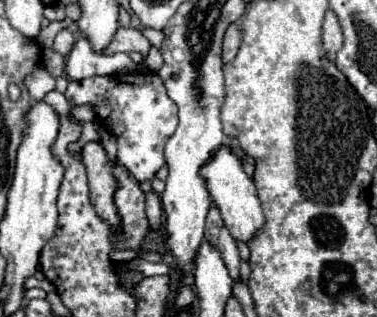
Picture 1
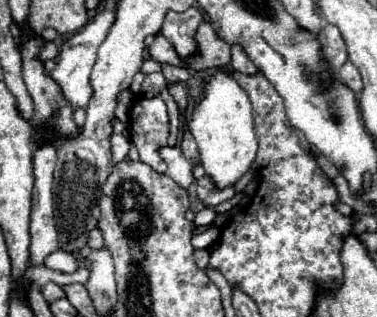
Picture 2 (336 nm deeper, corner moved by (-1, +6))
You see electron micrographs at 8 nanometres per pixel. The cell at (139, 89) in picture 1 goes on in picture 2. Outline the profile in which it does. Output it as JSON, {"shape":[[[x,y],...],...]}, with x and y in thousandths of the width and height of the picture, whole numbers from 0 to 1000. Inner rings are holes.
{"shape":[[[361,303],[345,347],[345,410],[350,454],[366,467],[371,511],[393,517],[414,543],[440,543],[424,467],[440,461],[451,385],[440,353],[440,322],[424,303]]]}

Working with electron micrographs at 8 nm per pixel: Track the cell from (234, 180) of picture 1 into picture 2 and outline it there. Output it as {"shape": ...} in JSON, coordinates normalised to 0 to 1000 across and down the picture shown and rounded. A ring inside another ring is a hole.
{"shape":[[[573,227],[546,265],[546,309],[515,341],[504,423],[515,429],[531,486],[525,517],[515,524],[515,562],[557,555],[568,593],[594,599],[621,587],[668,530],[684,479],[668,334],[653,290],[610,246],[605,227]]]}

